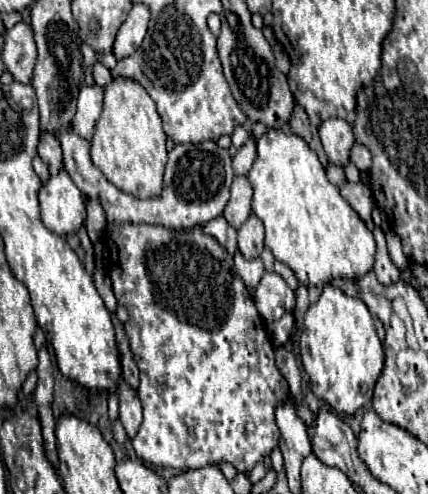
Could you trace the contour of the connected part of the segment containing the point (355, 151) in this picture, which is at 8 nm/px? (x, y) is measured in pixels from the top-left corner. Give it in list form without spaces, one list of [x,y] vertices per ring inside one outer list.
[[[356,143],[356,145],[352,147],[350,159],[352,159],[352,163],[354,163],[360,171],[368,171],[368,169],[372,167],[372,155],[370,155],[370,151],[364,149],[364,145],[360,145],[360,143]]]

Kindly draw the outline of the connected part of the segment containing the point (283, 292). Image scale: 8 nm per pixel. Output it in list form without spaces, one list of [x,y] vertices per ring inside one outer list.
[[[266,271],[256,287],[254,303],[258,313],[266,323],[280,319],[284,313],[292,313],[294,309],[294,291],[286,285],[286,281],[272,271]]]

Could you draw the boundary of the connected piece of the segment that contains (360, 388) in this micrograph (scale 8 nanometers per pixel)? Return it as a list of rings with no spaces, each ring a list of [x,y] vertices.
[[[326,285],[320,299],[306,311],[300,357],[318,399],[324,399],[336,413],[358,413],[372,399],[372,389],[384,367],[384,349],[366,303]]]

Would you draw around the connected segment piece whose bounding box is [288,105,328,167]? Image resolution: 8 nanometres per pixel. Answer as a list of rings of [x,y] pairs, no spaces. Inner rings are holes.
[[[296,105],[294,107],[294,115],[292,115],[292,119],[290,119],[290,129],[296,133],[296,135],[300,135],[316,153],[318,153],[318,157],[320,157],[320,163],[324,165],[324,167],[328,167],[328,157],[326,157],[326,153],[324,153],[324,149],[322,149],[322,143],[320,143],[320,137],[318,137],[318,131],[316,129],[312,129],[312,125],[310,125],[310,119],[308,119],[308,115],[306,115],[306,111],[300,107],[300,105]]]

